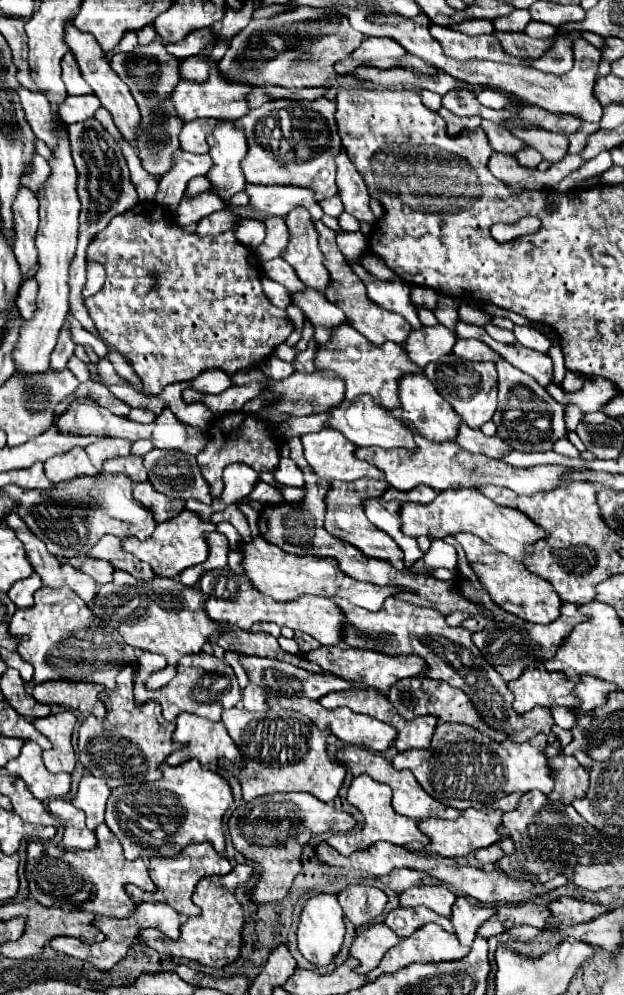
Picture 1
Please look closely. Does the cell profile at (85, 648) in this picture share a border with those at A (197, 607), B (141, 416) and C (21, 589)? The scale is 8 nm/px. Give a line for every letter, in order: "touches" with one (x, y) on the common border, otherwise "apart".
A: touches (113, 628)
B: apart
C: touches (33, 599)

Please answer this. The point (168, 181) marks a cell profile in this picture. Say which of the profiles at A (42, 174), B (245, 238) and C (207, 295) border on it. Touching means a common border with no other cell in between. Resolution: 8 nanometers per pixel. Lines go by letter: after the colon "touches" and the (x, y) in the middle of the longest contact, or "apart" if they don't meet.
A: apart
B: apart
C: touches (162, 206)

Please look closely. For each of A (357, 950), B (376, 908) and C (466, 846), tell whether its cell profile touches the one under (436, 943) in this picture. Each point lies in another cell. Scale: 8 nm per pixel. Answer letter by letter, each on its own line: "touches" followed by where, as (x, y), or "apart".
A: touches (382, 956)
B: apart
C: apart

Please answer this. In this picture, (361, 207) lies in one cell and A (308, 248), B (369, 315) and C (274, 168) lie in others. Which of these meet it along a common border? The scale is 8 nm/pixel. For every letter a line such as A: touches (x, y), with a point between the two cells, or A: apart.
A: apart
B: apart
C: touches (336, 171)

